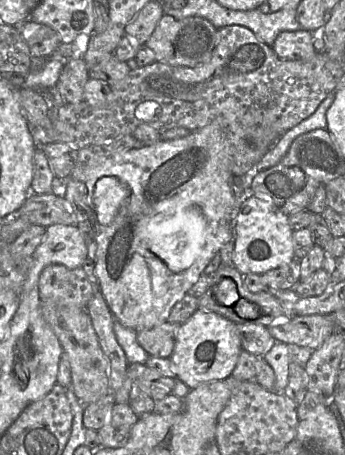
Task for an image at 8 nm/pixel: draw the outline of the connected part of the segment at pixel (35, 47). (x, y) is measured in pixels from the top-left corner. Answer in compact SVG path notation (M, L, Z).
M27 20L19 31L33 57L49 58L60 44L58 34L43 24Z

